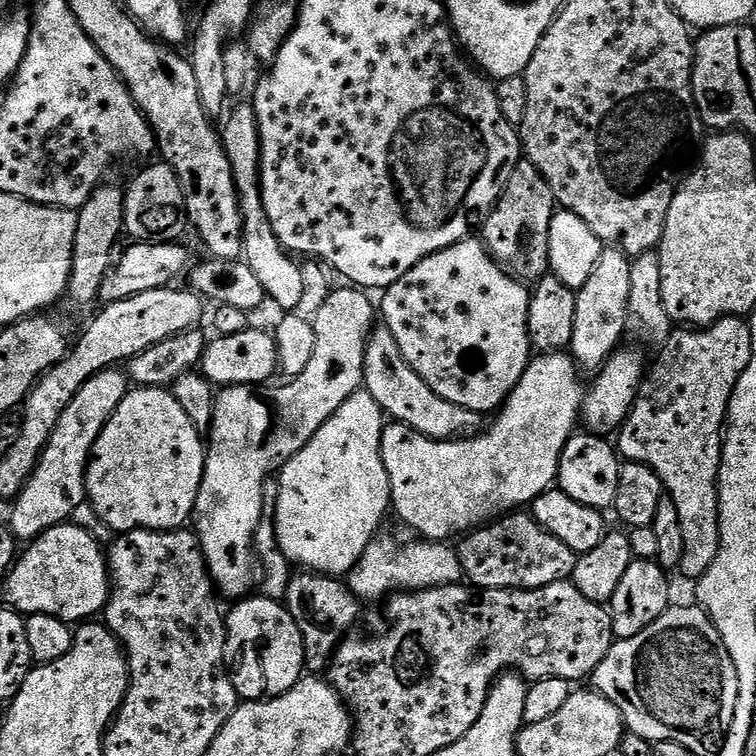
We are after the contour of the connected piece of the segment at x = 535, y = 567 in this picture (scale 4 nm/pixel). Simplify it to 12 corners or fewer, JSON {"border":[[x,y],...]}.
{"border":[[517,510],[459,541],[477,589],[541,588],[578,554]]}

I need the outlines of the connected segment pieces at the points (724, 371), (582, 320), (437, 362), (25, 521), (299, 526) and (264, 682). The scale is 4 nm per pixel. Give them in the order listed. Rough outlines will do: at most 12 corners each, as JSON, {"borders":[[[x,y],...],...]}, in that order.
{"borders":[[[747,319],[673,331],[618,429],[682,522],[689,582],[720,549],[728,403]],[[605,247],[577,291],[570,352],[599,371],[629,327],[632,260]],[[483,239],[422,258],[378,312],[446,402],[492,414],[534,352],[529,289]],[[127,371],[70,398],[10,527],[31,542],[85,507],[88,460],[129,391]],[[363,391],[282,465],[289,565],[343,577],[392,503]],[[281,601],[226,612],[224,666],[241,701],[302,675],[300,631]]]}

